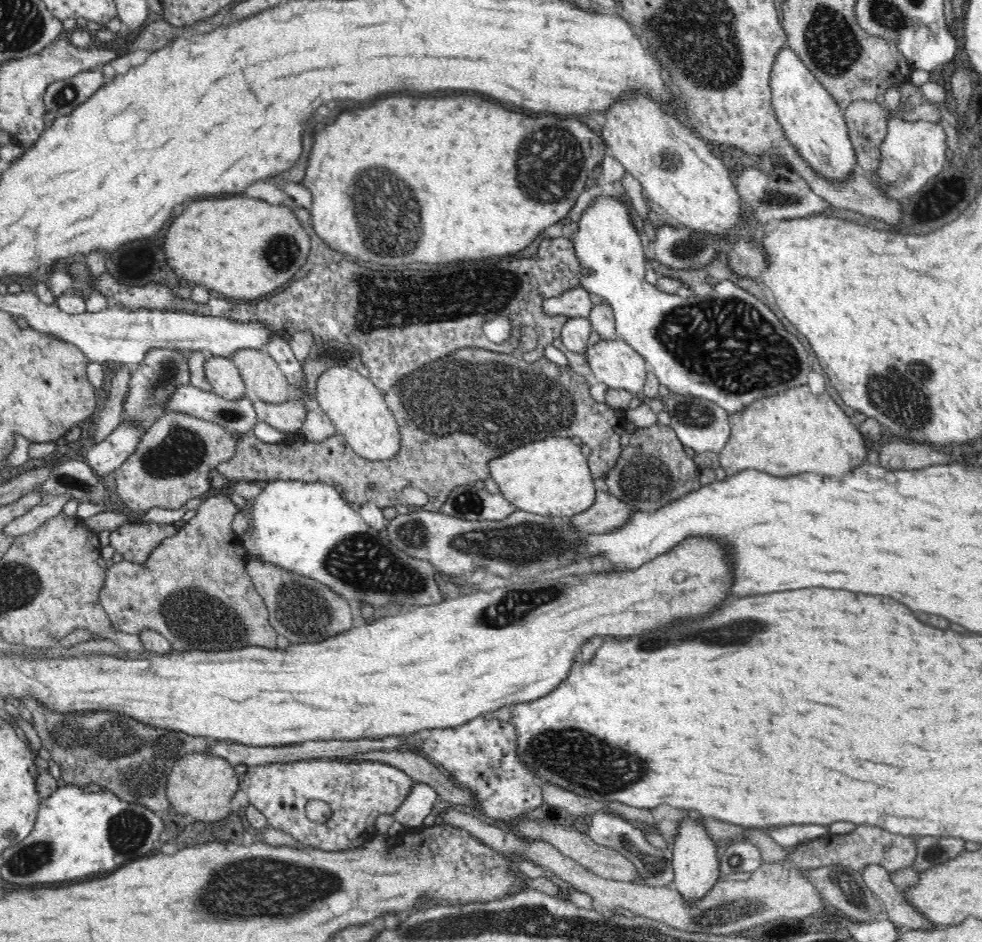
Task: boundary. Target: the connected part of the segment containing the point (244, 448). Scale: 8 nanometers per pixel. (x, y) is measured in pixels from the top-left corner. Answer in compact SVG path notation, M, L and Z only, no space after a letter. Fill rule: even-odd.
M462 348L462 350L456 350L456 352L452 352L450 356L444 356L444 358L440 358L440 360L436 360L436 362L432 362L426 370L416 370L416 372L412 372L412 374L408 374L408 376L404 376L398 384L394 384L386 394L384 394L384 398L386 398L386 404L388 404L388 408L390 408L390 412L394 414L394 420L398 422L398 430L400 430L400 452L398 452L398 456L396 458L392 458L392 460L386 460L386 462L372 462L372 460L364 460L362 456L358 456L352 448L350 448L350 444L346 442L346 438L344 436L340 436L340 434L334 434L334 436L330 436L328 440L324 440L324 442L318 442L318 444L314 444L314 442L306 442L306 444L294 444L292 448L290 446L274 446L274 444L262 444L254 434L252 436L246 436L246 440L244 442L236 442L236 454L230 458L230 460L226 460L226 462L222 462L222 466L220 468L216 468L220 474L224 474L228 480L232 480L232 482L242 482L242 480L246 480L246 482L264 482L264 480L300 480L300 482L324 482L324 484L330 484L332 488L336 488L338 484L344 488L344 500L348 502L348 504L352 504L352 506L362 506L362 504L376 504L378 508L396 508L398 504L404 504L402 502L402 490L406 488L406 486L412 486L412 488L422 488L426 494L428 494L428 498L430 498L430 502L426 504L426 506L422 506L422 508L414 508L416 512L420 510L432 510L432 512L440 512L442 510L442 506L444 506L444 502L448 500L448 496L450 496L450 492L454 490L454 486L458 488L458 486L474 486L474 484L478 484L478 486L482 486L482 480L486 480L486 478L490 478L488 476L488 462L490 460L494 460L496 456L492 456L492 452L500 452L500 448L508 448L508 444L510 444L510 448L516 448L518 444L524 444L524 442L532 442L532 440L544 440L544 436L560 436L560 438L572 438L572 436L576 436L576 438L582 438L586 444L588 444L588 448L592 450L592 454L588 456L588 464L590 464L590 468L592 468L592 472L594 472L594 478L598 480L598 482L606 482L608 480L608 474L610 474L610 470L618 464L618 458L622 456L622 446L620 446L620 436L626 432L624 430L624 426L626 426L626 416L624 416L624 412L614 412L608 404L606 406L598 406L598 404L594 404L594 400L592 400L592 396L590 396L590 386L586 384L586 380L582 378L582 376L578 376L572 368L560 368L560 366L556 366L556 364L552 364L548 358L544 358L544 360L540 360L538 364L526 364L522 358L518 358L518 356L512 356L512 354L500 354L500 352L492 352L492 350L484 350L484 348ZM572 428L576 428L576 430L586 430L586 434L584 434L584 430L582 432L578 432L578 434L572 434ZM370 484L376 484L378 488L380 488L380 492L370 492L368 490L368 486Z

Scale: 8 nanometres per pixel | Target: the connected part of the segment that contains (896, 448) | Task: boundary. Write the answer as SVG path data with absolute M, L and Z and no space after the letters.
M888 444L880 450L880 466L890 470L922 470L930 464L952 464L952 454L936 452L934 446L924 444Z

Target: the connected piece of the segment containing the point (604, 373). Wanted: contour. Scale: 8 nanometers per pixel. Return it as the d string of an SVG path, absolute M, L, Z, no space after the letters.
M602 340L596 348L588 346L586 358L602 384L618 392L630 392L636 402L646 400L644 392L650 366L638 352L634 352L632 346L622 340Z

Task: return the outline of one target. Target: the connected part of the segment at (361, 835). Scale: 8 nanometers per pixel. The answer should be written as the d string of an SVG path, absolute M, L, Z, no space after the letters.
M310 760L292 764L264 764L252 766L250 772L240 778L240 788L250 796L252 806L268 818L270 826L290 834L308 850L324 852L350 852L372 842L378 836L378 818L384 814L394 816L406 802L412 786L414 780L404 774L404 770L396 770L390 764L370 760Z

